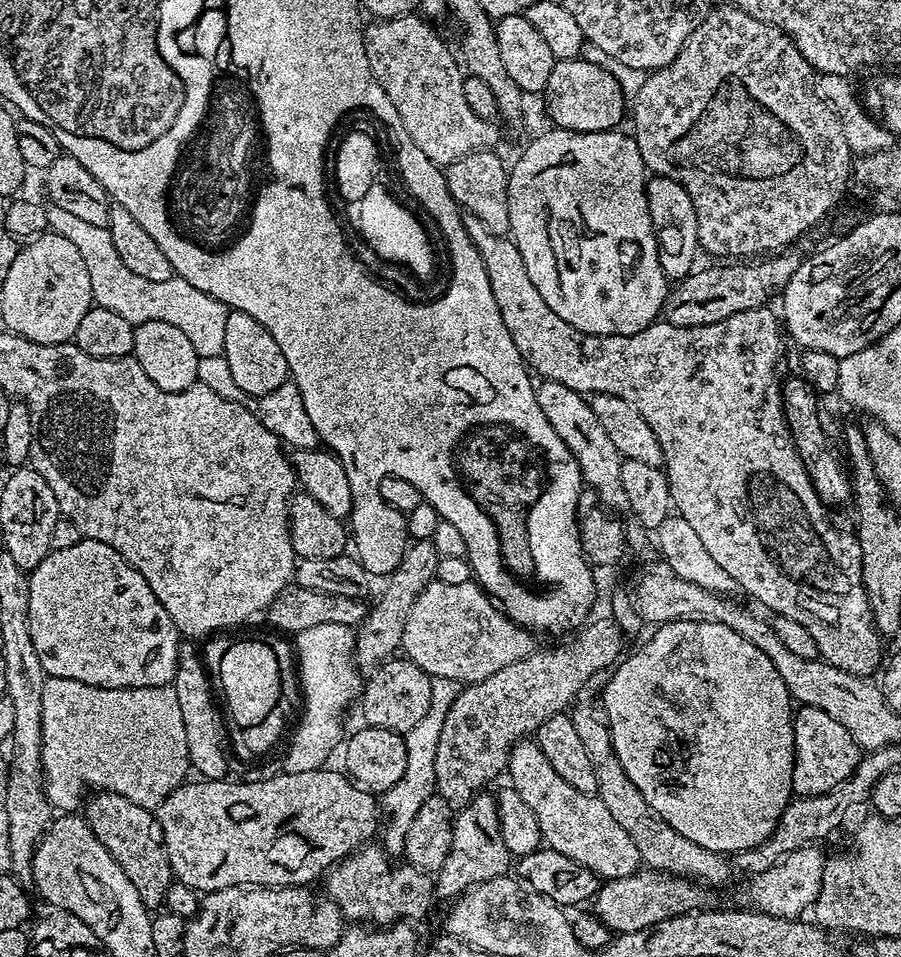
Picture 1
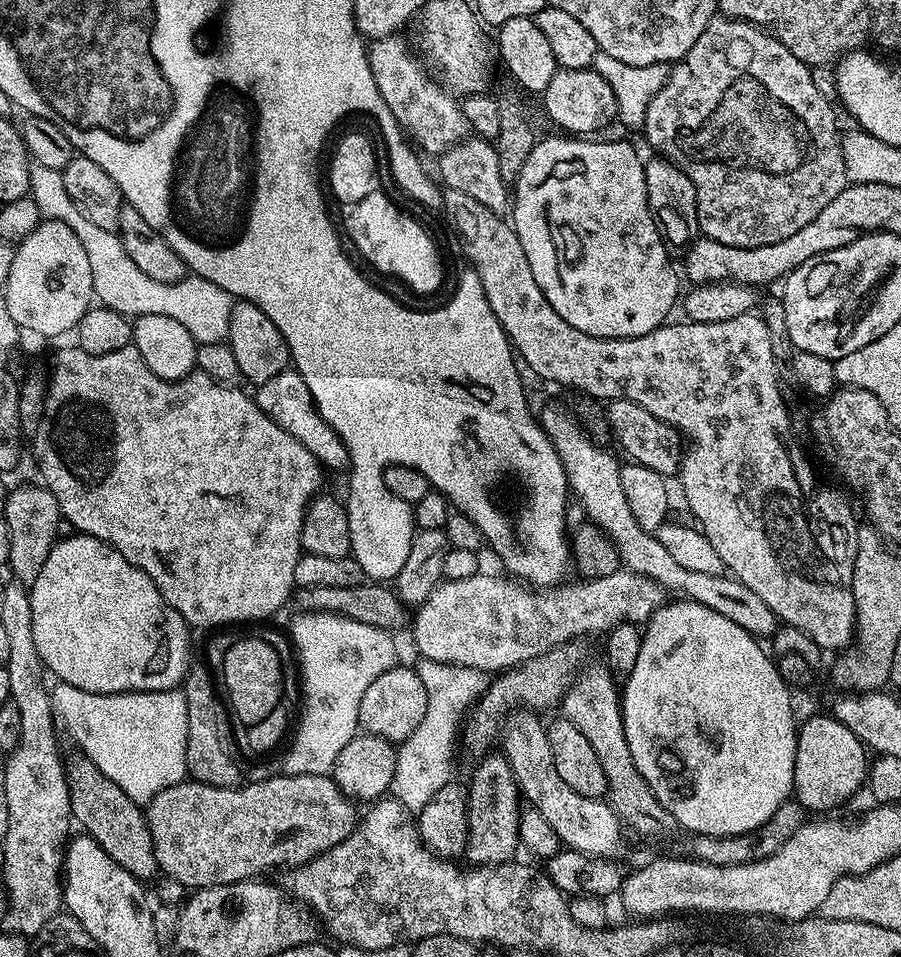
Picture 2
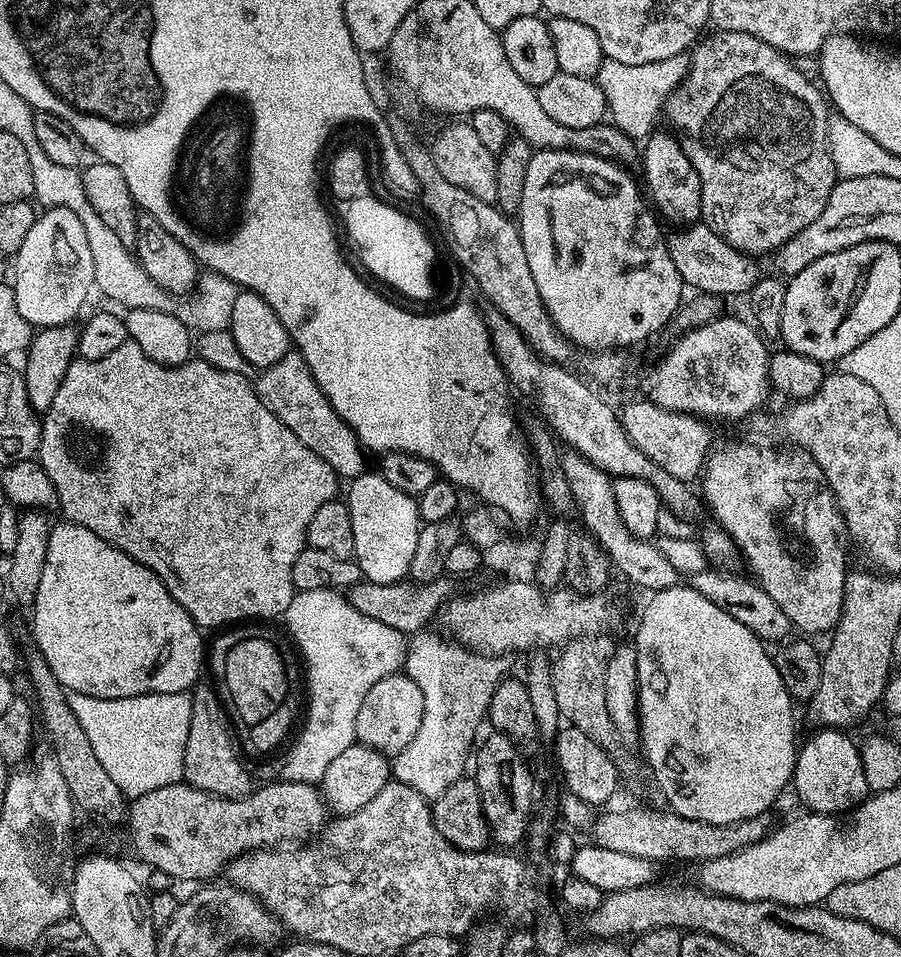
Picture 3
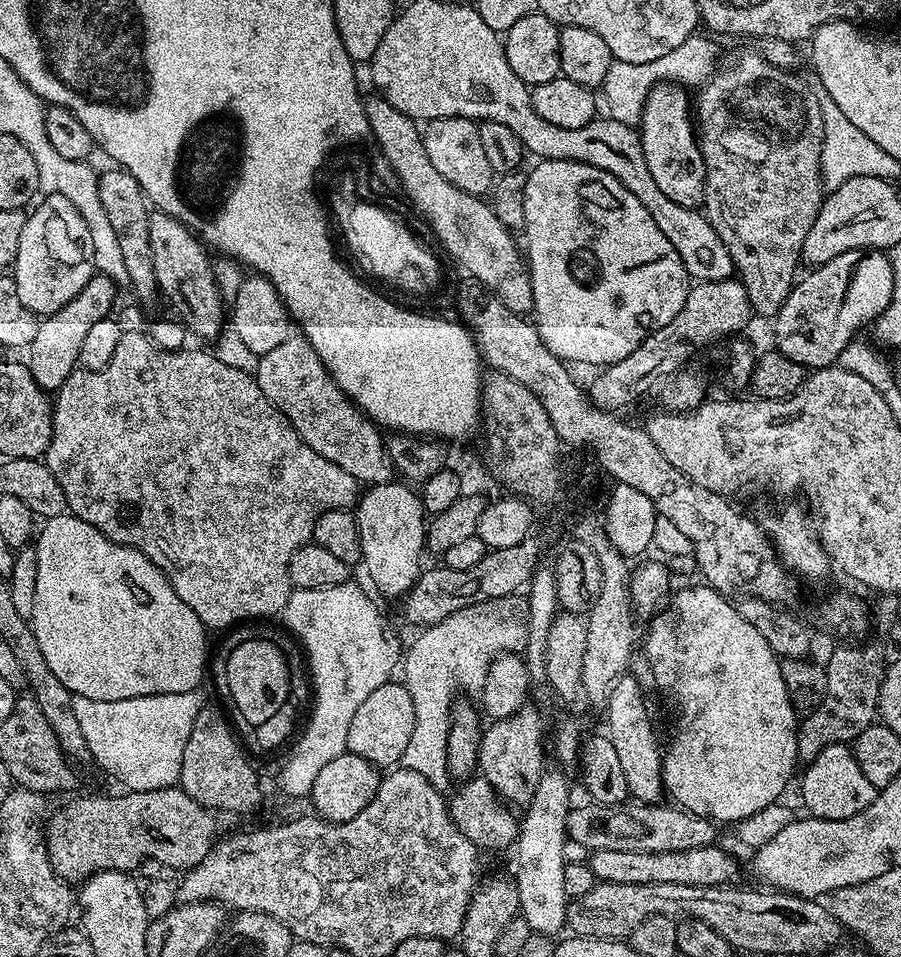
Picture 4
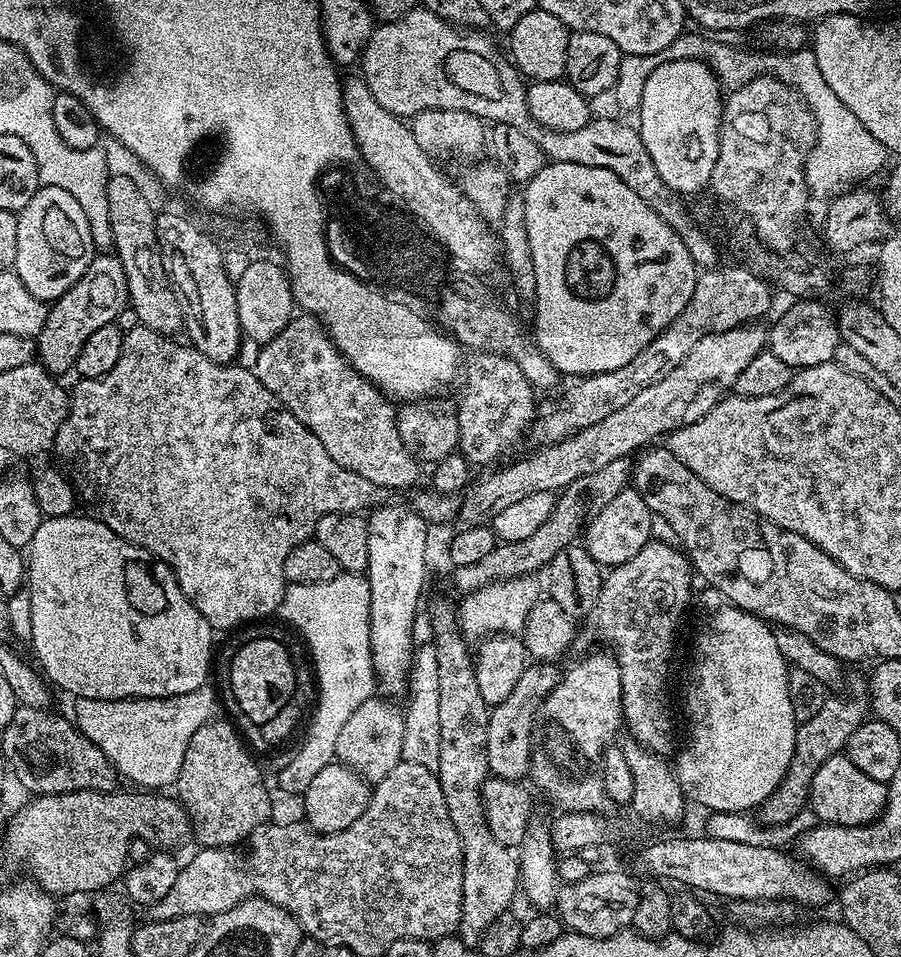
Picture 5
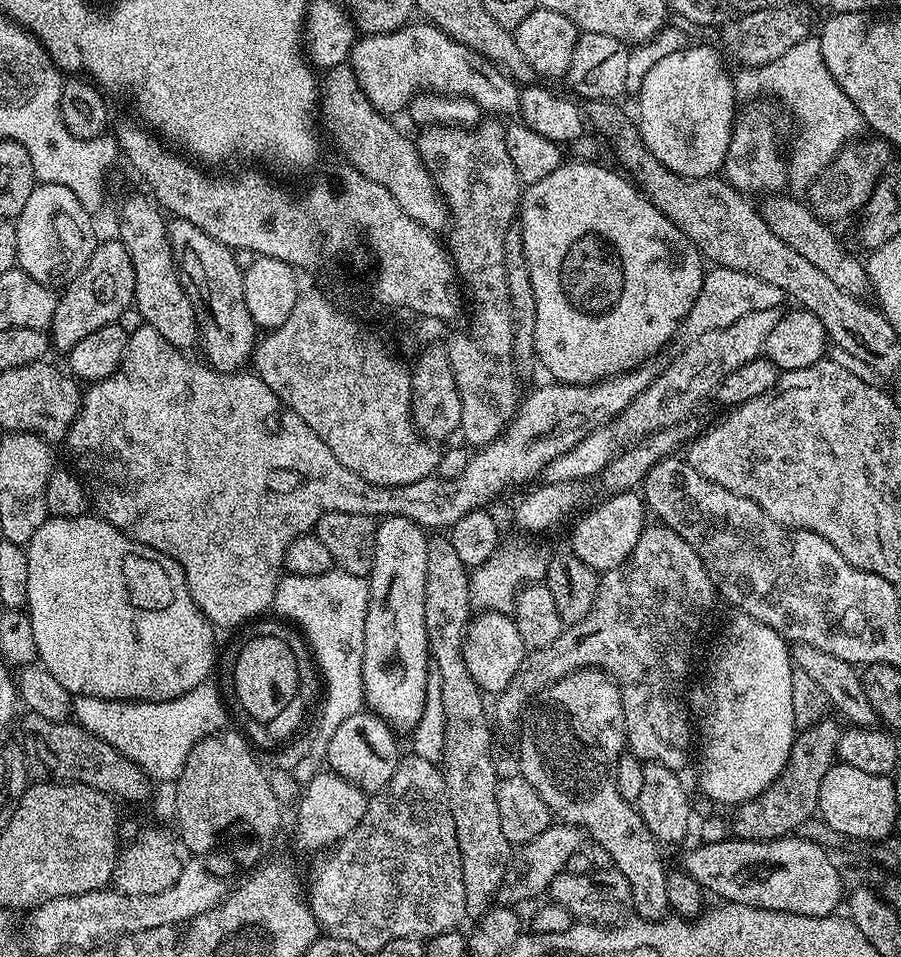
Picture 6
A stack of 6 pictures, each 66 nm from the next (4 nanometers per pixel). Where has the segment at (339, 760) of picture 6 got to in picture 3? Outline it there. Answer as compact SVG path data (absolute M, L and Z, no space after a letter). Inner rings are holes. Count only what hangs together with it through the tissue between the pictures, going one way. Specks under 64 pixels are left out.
M403 671L394 672L378 682L370 684L366 698L362 698L362 707L358 709L356 739L361 744L381 752L383 756L393 758L405 750L417 733L422 719L422 693L416 682Z

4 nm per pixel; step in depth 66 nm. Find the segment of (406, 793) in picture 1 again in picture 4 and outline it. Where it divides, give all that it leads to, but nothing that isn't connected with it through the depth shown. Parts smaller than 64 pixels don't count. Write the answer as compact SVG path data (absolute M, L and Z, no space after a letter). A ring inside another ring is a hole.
M504 597L500 600L488 600L485 603L463 607L462 610L448 615L442 623L431 624L421 629L419 631L421 633L409 648L407 645L403 653L400 670L404 674L402 682L414 704L414 732L410 734L401 765L422 774L435 788L444 790L450 783L446 762L446 734L449 728L449 710L457 696L466 695L474 698L481 695L489 666L497 656L523 651L527 644L527 621L521 613L517 614L518 608L514 602L511 597Z

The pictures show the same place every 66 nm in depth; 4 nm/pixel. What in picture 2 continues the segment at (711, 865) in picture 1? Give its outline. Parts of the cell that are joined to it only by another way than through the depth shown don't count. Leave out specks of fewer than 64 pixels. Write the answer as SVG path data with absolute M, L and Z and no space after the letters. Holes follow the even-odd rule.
M589 663L572 681L570 689L562 699L563 719L574 722L586 742L594 749L594 754L598 754L598 763L602 765L602 771L606 774L606 786L608 787L607 803L612 805L612 811L620 817L625 825L628 824L640 836L668 836L674 829L674 821L671 814L663 808L654 798L650 786L646 786L646 778L638 774L638 766L634 766L634 758L630 758L630 748L626 746L626 736L624 734L624 723L620 714L620 692L617 681L603 663Z

